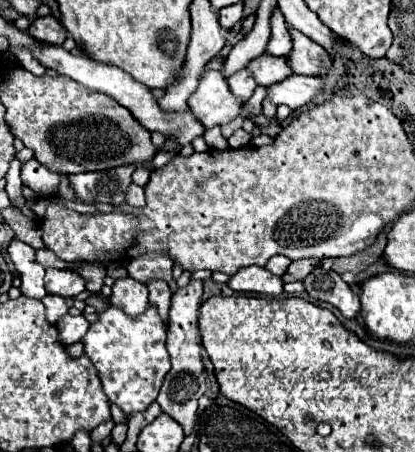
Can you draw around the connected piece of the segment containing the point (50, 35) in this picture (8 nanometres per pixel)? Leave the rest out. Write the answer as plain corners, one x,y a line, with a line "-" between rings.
45,16
45,18
33,18
29,32
33,38
53,44
53,46
61,46
67,38
67,30
53,18
53,16

